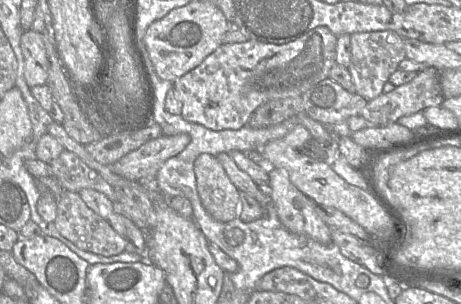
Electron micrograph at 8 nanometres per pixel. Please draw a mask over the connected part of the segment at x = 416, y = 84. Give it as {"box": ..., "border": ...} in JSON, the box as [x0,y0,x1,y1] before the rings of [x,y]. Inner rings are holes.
{"box":[360,67,444,127],"border":[[[427,67],[417,73],[410,82],[368,101],[360,116],[379,127],[396,123],[399,118],[426,108],[441,106],[444,96],[439,73],[436,68]]]}

